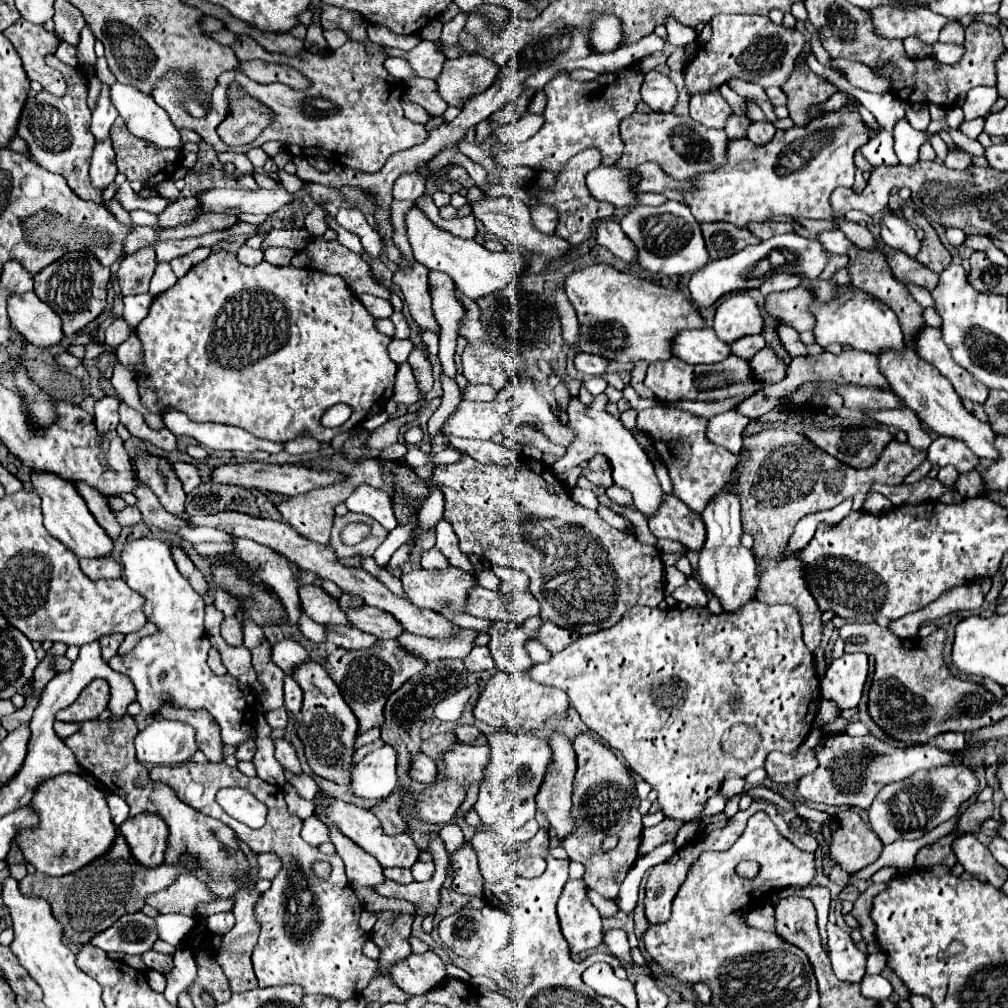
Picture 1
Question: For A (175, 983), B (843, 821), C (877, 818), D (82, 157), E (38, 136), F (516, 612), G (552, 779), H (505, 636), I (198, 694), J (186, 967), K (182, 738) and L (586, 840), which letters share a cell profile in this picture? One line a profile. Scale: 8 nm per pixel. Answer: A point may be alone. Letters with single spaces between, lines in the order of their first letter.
A J
B
C
D E
F
G
H
I
K
L

